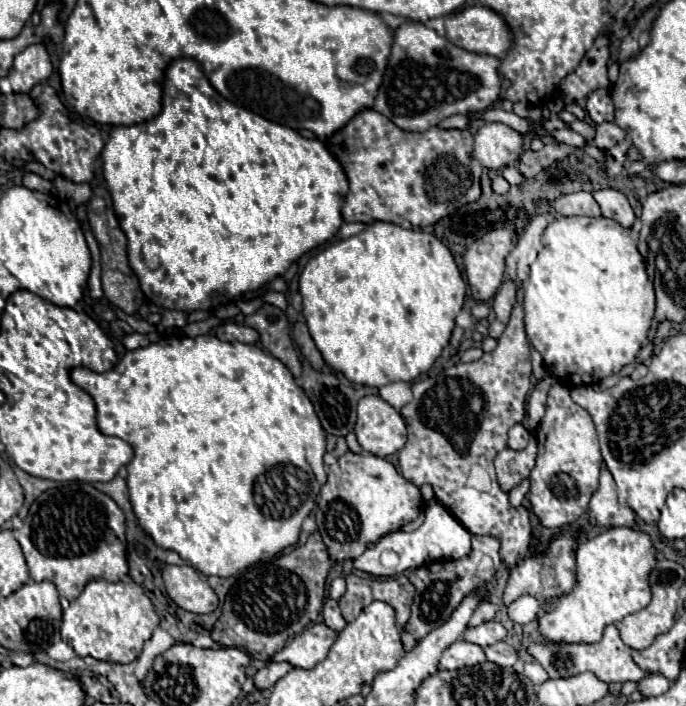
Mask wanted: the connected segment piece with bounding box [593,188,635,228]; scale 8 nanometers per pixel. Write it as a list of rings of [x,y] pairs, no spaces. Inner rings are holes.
[[[605,188],[605,190],[597,190],[593,196],[595,196],[597,204],[601,206],[601,212],[605,218],[617,220],[625,228],[633,226],[635,214],[633,214],[627,198],[621,192],[617,192],[613,188]]]

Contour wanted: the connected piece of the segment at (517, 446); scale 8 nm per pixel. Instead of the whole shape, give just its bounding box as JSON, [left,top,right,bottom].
[509,424,529,450]

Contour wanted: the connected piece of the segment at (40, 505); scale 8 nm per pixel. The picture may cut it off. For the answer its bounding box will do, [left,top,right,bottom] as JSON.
[17,482,129,602]

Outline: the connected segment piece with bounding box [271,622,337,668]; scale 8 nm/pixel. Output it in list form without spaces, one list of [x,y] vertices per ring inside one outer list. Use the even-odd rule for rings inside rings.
[[[317,622],[297,634],[281,652],[277,652],[271,660],[275,662],[289,662],[297,668],[313,668],[329,654],[337,632],[333,632],[327,624]]]

